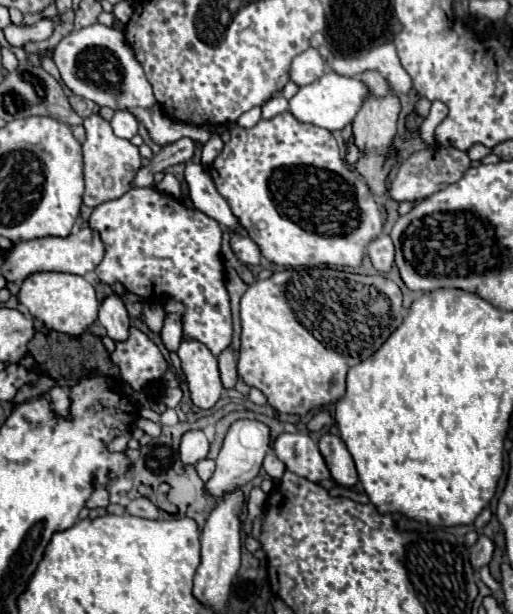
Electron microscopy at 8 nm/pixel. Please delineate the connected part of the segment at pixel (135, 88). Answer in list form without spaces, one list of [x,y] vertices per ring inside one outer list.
[[[93,24],[89,28],[73,30],[69,36],[65,36],[53,50],[53,60],[59,68],[63,84],[73,90],[77,96],[93,100],[99,106],[109,106],[113,110],[129,110],[135,114],[139,122],[143,122],[151,134],[151,138],[165,146],[169,142],[175,142],[183,136],[189,138],[209,138],[213,132],[205,126],[193,126],[185,122],[177,122],[175,118],[169,118],[157,104],[151,84],[145,78],[145,72],[141,64],[135,60],[131,46],[127,44],[125,36],[115,30],[101,24]]]

